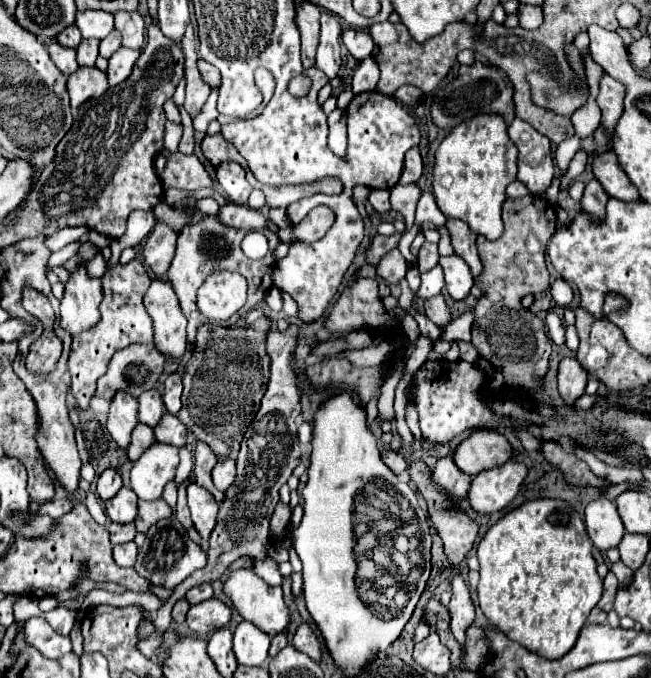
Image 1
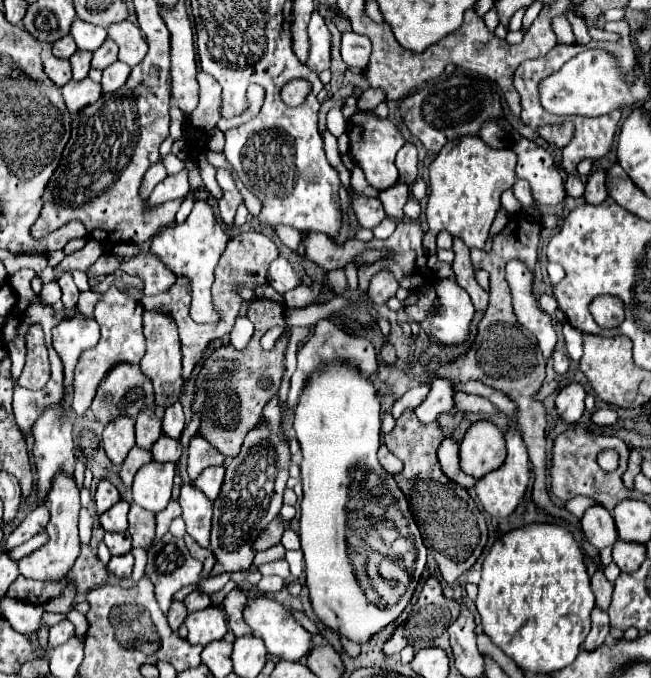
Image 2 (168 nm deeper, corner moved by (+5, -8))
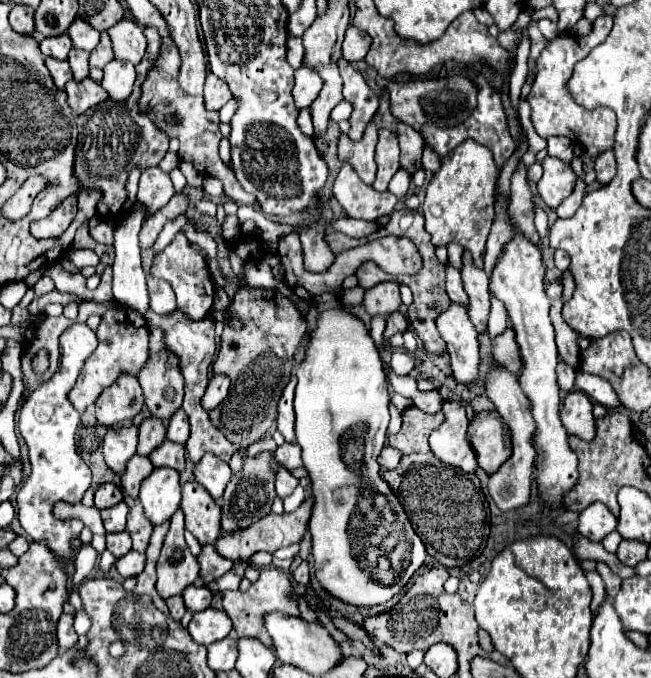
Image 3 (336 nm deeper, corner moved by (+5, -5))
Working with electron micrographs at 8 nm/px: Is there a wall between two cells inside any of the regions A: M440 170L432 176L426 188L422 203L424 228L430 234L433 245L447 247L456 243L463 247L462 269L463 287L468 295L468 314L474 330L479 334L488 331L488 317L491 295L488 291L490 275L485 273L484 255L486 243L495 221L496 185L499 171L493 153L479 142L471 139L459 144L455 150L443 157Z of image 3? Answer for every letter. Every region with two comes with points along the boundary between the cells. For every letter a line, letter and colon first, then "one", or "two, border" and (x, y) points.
A: two, border (464, 250), (466, 249), (469, 252), (473, 263), (483, 269)

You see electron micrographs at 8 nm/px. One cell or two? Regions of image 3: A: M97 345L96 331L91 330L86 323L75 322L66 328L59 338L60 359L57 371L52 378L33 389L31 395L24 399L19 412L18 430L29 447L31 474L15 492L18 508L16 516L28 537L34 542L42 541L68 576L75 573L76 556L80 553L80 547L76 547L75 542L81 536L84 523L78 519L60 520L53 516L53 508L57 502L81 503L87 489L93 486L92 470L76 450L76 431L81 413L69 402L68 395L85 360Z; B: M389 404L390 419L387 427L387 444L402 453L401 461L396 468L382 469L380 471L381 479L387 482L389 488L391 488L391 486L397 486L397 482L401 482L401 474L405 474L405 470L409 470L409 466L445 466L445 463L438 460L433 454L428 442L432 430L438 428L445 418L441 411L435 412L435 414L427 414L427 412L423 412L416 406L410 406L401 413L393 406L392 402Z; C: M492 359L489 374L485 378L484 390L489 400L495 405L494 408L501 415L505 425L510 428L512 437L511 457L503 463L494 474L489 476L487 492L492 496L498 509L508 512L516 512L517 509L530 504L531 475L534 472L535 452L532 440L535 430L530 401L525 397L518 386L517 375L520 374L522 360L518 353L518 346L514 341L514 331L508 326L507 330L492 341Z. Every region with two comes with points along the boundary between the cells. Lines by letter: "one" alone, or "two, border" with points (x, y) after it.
A: one
B: two, border (403, 413), (399, 429), (394, 434), (388, 435)
C: two, border (493, 361), (498, 362), (516, 376)

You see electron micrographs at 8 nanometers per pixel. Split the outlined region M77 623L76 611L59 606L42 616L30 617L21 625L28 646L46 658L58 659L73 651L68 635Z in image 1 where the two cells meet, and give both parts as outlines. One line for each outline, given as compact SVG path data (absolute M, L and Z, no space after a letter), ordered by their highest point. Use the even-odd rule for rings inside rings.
M59 606L57 608L43 613L46 622L52 627L52 629L57 630L57 633L61 635L68 636L72 631L72 628L77 625L77 612L72 609L67 609L65 606Z
M30 617L21 625L28 646L37 649L44 657L58 659L73 651L70 637L57 633L45 617Z

